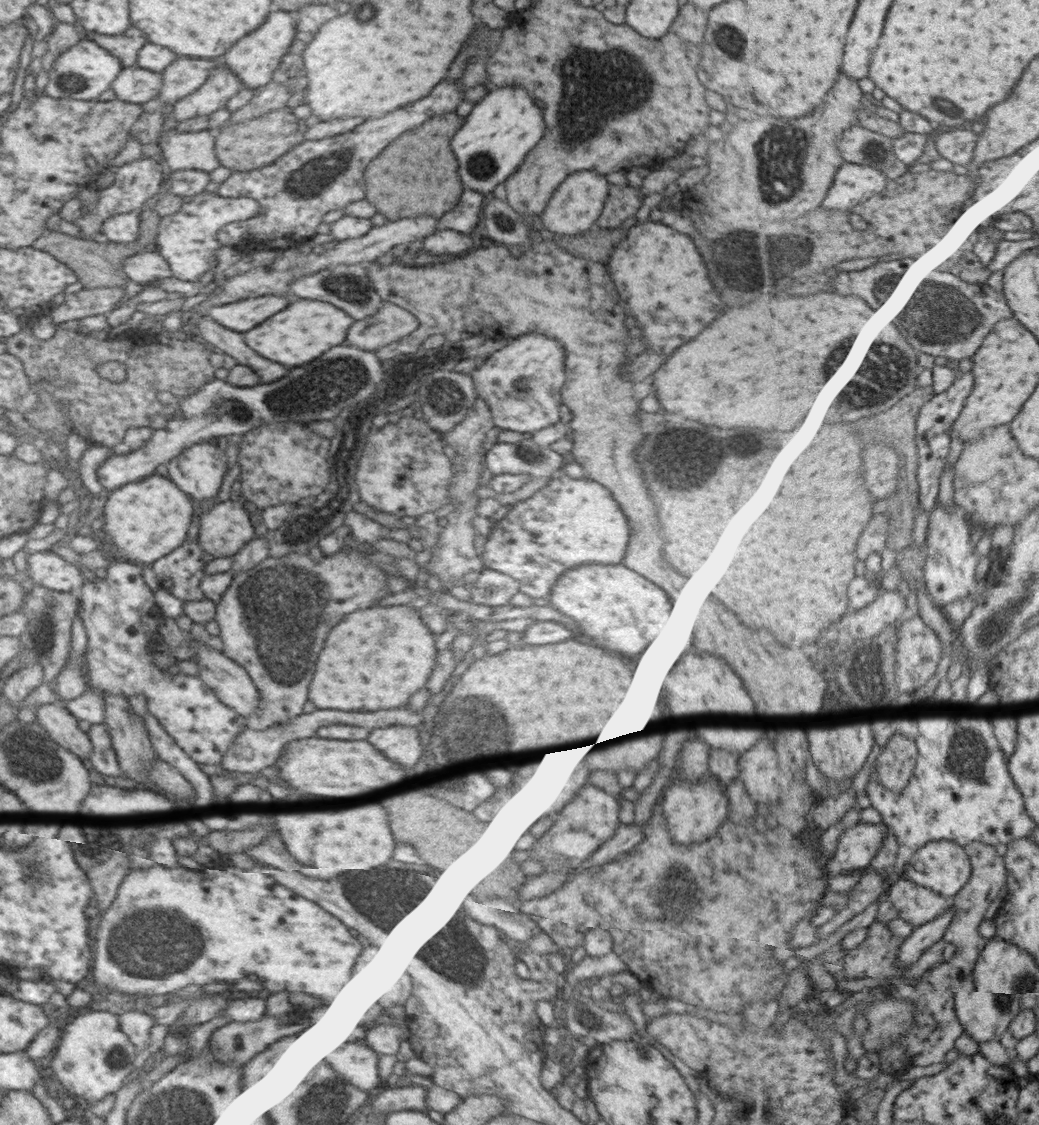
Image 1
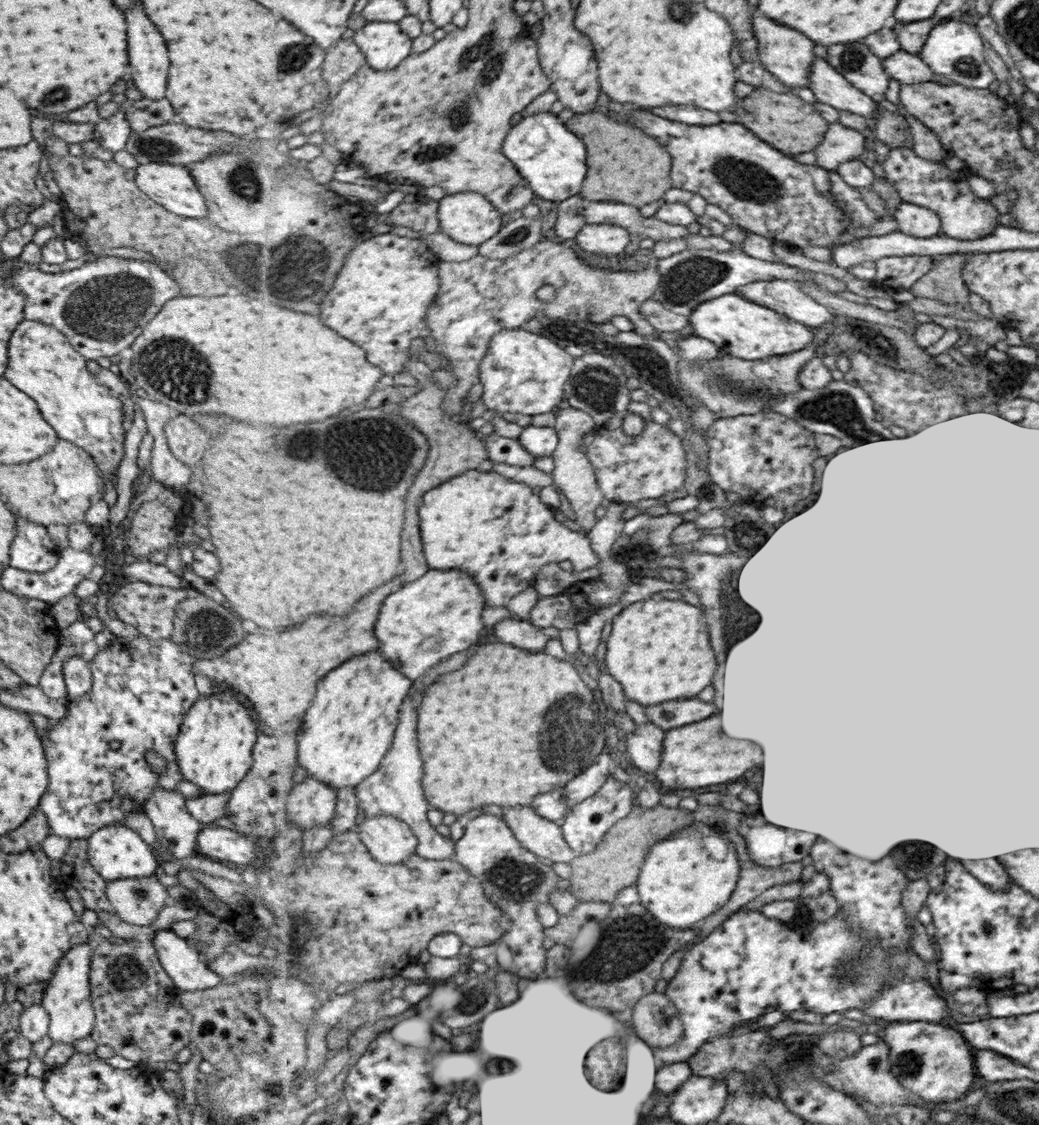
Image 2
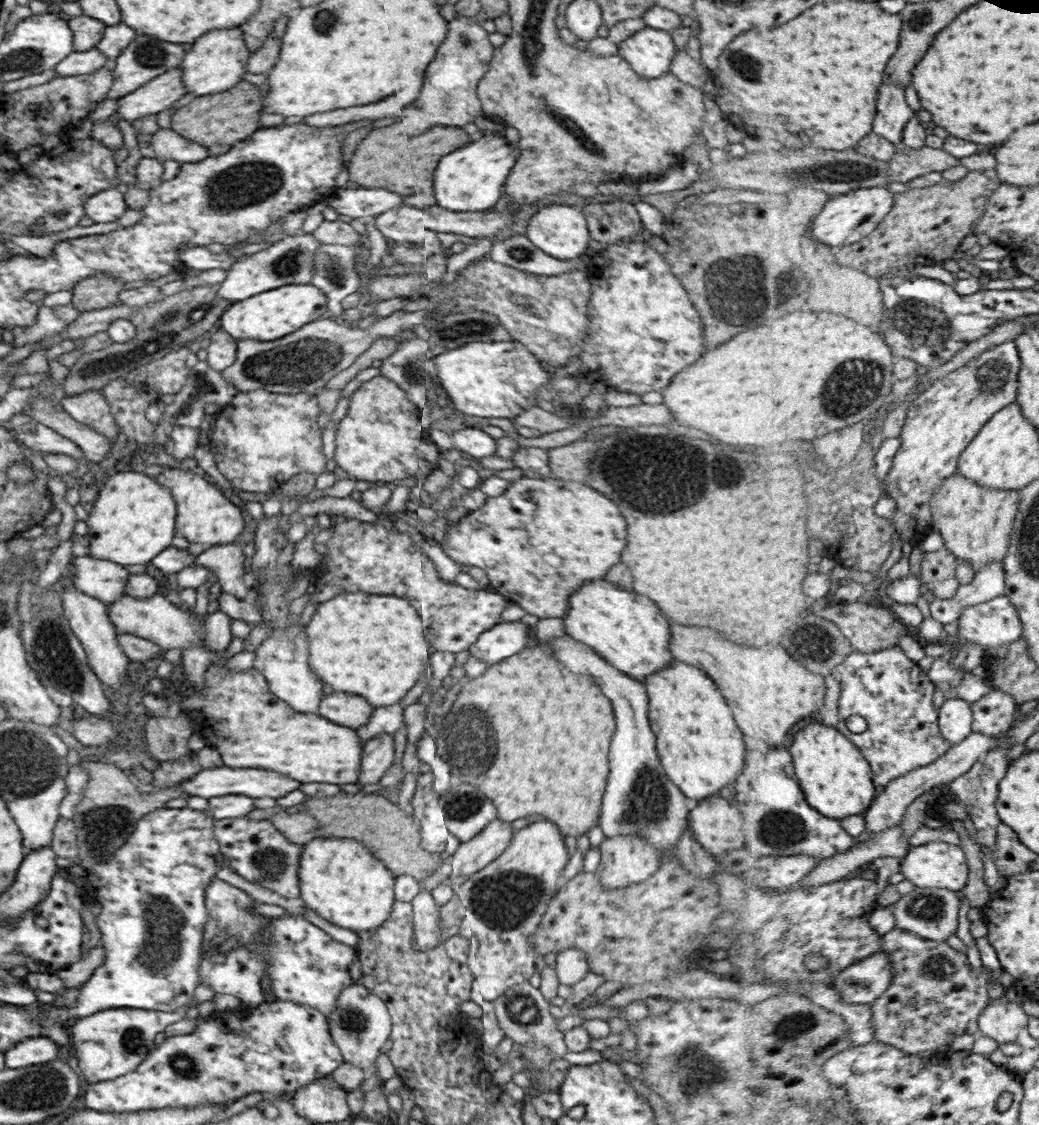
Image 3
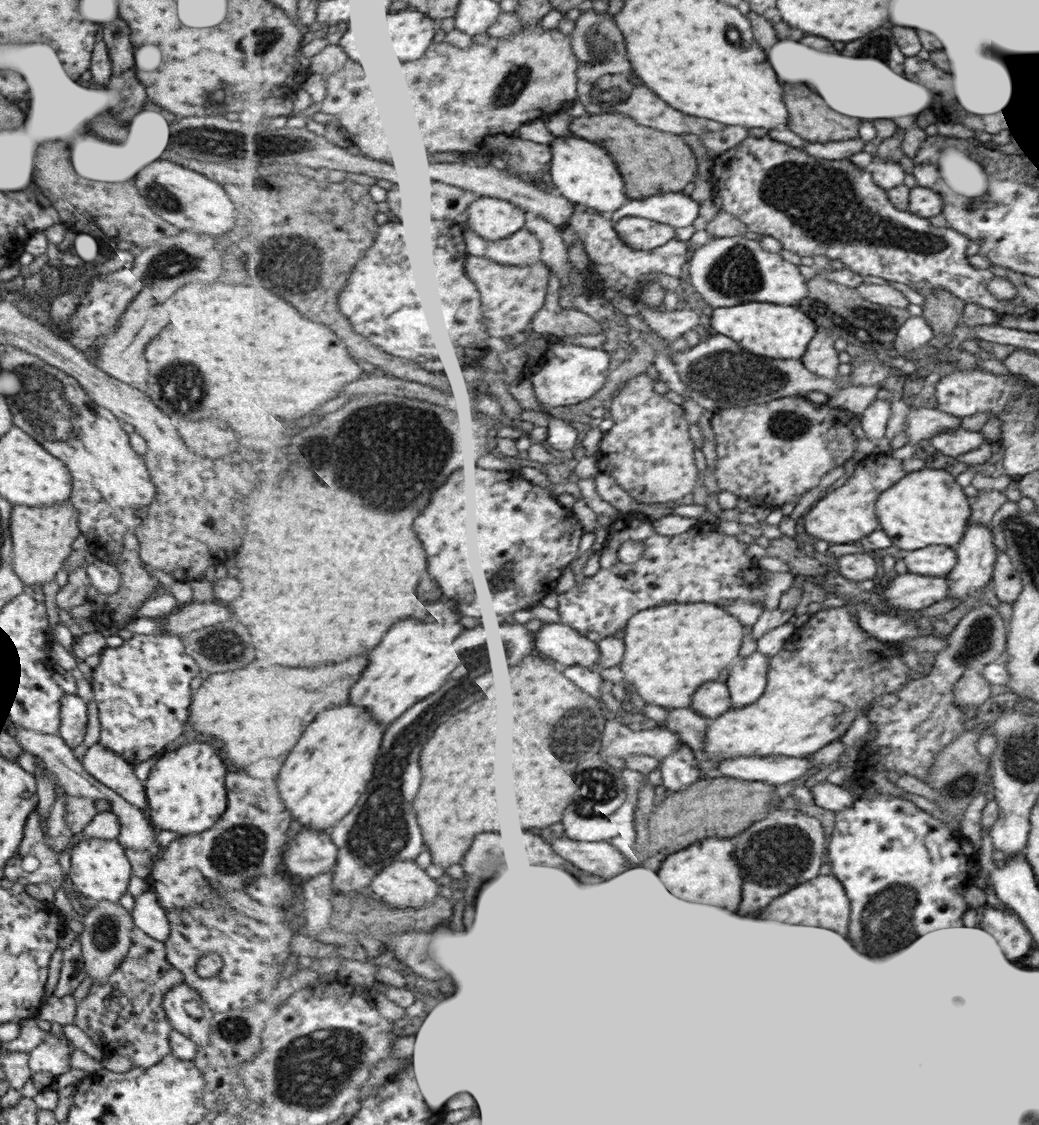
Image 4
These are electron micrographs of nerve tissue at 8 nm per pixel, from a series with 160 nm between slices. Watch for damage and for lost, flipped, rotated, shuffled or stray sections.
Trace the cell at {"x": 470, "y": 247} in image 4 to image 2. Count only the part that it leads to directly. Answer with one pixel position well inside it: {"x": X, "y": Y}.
{"x": 524, "y": 233}

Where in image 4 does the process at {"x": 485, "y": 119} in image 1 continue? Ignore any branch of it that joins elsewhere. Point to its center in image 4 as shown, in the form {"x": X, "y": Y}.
{"x": 581, "y": 172}

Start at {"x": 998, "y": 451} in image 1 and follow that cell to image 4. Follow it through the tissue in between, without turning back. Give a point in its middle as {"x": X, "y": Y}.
{"x": 42, "y": 537}

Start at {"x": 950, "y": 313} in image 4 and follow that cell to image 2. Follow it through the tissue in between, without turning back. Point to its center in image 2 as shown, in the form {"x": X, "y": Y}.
{"x": 946, "y": 283}

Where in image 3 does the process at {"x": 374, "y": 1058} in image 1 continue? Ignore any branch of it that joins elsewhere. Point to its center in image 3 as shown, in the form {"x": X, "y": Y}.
{"x": 322, "y": 1101}

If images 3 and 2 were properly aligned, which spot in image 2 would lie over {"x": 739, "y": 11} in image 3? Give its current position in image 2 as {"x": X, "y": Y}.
{"x": 300, "y": 1}

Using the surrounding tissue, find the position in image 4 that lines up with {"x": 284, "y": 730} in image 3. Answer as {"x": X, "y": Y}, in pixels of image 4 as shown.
{"x": 761, "y": 716}

